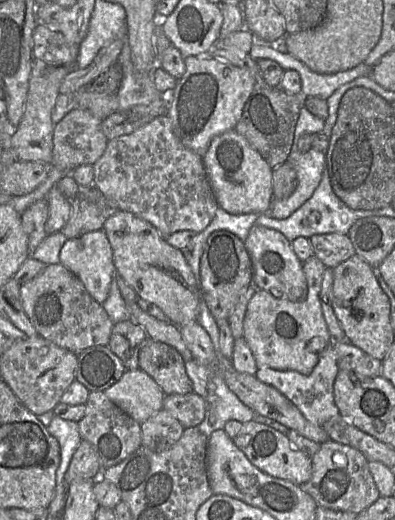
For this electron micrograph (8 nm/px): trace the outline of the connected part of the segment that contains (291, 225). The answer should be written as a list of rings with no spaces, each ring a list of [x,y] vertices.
[[[327,165],[324,169],[321,182],[312,197],[306,201],[287,219],[276,219],[269,214],[260,214],[256,220],[256,225],[269,229],[274,229],[283,234],[289,242],[293,242],[298,237],[311,238],[313,235],[339,233],[347,235],[352,225],[359,219],[375,216],[373,210],[352,210],[347,207],[334,193]]]

